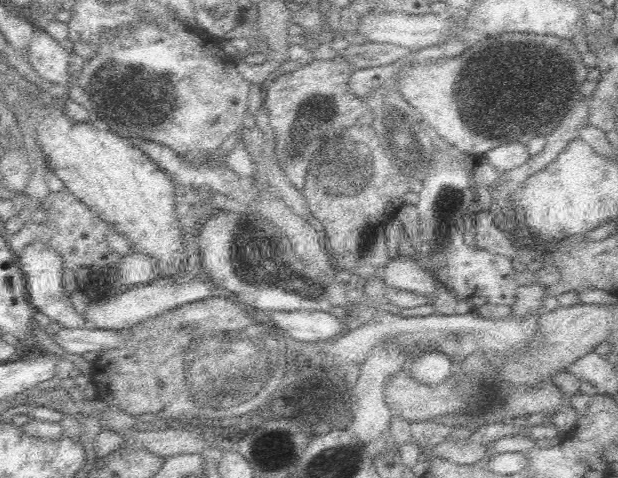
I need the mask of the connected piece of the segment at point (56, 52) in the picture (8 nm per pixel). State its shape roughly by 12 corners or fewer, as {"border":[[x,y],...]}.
{"border":[[36,26],[27,60],[47,82],[68,76],[68,52]]}

